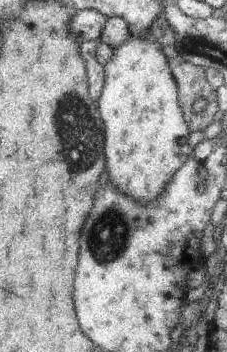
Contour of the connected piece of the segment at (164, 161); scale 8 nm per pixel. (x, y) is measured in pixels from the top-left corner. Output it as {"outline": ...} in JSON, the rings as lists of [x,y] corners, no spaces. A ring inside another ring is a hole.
{"outline":[[[151,32],[144,38],[130,35],[120,48],[115,49],[114,58],[105,66],[105,76],[105,86],[98,102],[104,118],[104,151],[108,174],[112,178],[110,184],[138,202],[152,202],[166,190],[172,176],[194,158],[194,147],[188,144],[192,128],[184,116],[179,86],[168,64],[168,56]]]}

